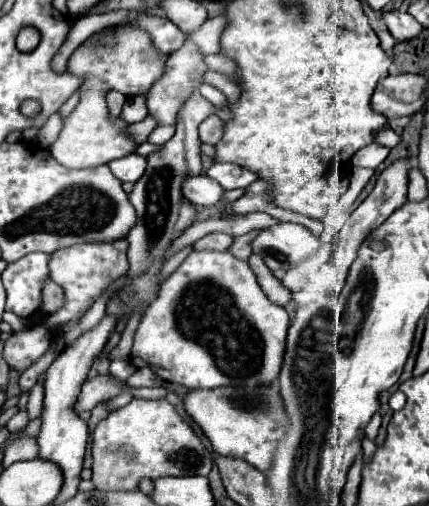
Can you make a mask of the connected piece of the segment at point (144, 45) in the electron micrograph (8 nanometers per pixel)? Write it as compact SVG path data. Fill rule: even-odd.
M122 26L114 30L114 34L92 36L82 46L78 46L68 60L68 72L82 78L80 102L76 110L64 120L64 128L56 144L49 148L50 154L66 168L92 168L106 164L114 158L122 158L126 150L134 152L136 142L130 140L128 146L126 136L122 134L124 122L112 122L110 118L106 118L106 94L110 90L118 90L124 96L146 94L150 86L164 74L166 58L166 54L156 50L150 34L136 26Z

